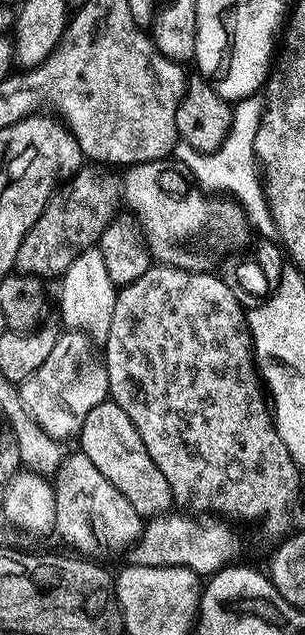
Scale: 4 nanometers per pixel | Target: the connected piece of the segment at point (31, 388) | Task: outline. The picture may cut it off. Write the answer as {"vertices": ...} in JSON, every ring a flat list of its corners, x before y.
{"vertices":[[62,330,55,341,55,349,51,349,51,353,47,356,47,361,43,361,43,365,39,365,39,369,35,369,35,373,31,373,31,377,27,377,27,381,20,384,23,405,29,410,31,417,39,421,42,429,51,433,56,439,69,441,72,435,73,438,80,436,83,421,87,421,87,413,91,413,95,405,110,398,105,360,98,344,96,347,93,343,96,342,83,331]]}

